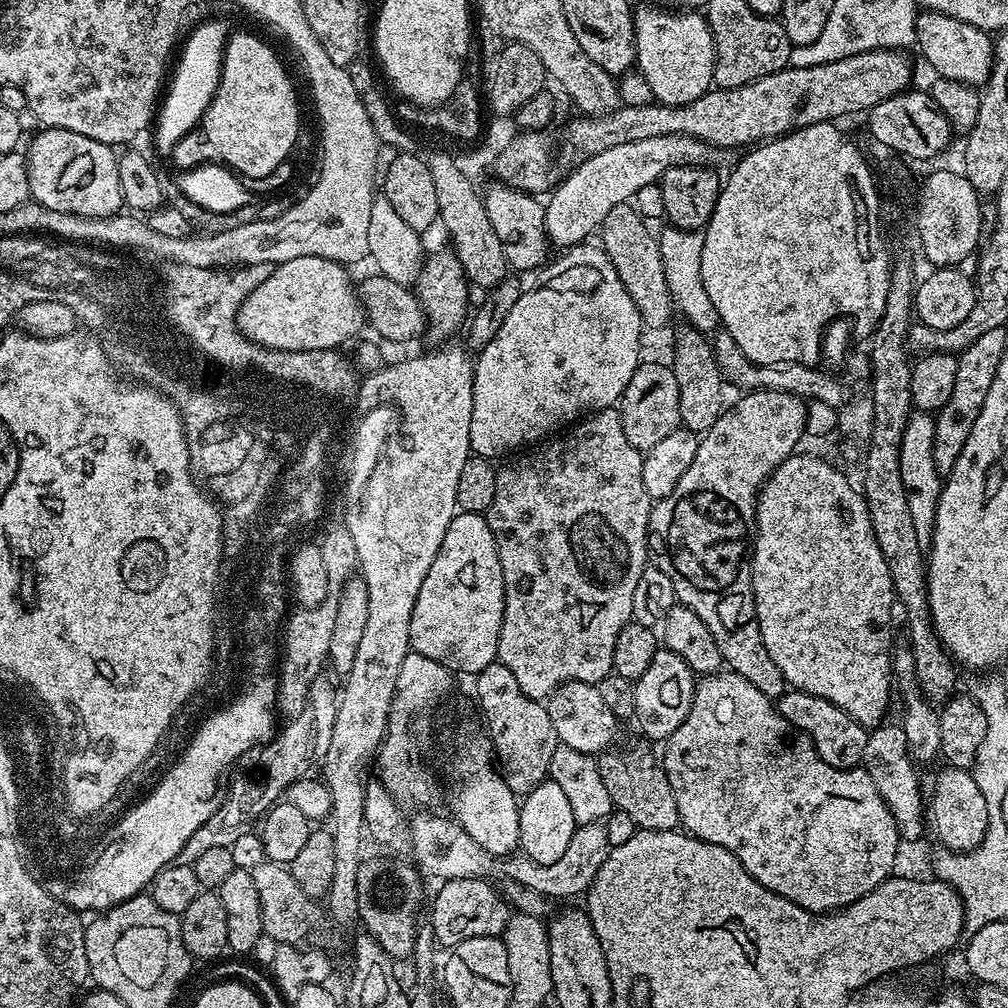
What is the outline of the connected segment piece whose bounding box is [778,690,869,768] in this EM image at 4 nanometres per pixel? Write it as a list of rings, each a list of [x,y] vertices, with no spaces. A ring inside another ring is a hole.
[[[795,690],[785,691],[779,697],[778,711],[786,722],[790,722],[798,731],[810,738],[810,742],[816,748],[816,753],[835,768],[859,768],[864,759],[866,742],[869,729],[862,727],[846,710],[834,706],[834,702],[826,702],[826,698],[818,698],[814,694],[806,694]]]

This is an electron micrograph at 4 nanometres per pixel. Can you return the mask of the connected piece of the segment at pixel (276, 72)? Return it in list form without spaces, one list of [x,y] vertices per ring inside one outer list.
[[[240,32],[227,37],[216,93],[200,123],[177,142],[170,160],[180,170],[215,162],[241,177],[258,179],[292,156],[299,132],[300,108],[283,62],[266,41]]]

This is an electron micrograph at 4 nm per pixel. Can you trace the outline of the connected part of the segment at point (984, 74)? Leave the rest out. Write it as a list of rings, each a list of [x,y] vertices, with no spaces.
[[[921,11],[916,17],[916,44],[928,59],[937,77],[957,80],[973,86],[987,85],[992,73],[993,37],[987,31],[969,22],[947,16],[946,13]]]

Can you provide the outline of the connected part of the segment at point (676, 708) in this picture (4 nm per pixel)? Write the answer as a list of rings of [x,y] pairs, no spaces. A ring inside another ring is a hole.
[[[657,647],[654,658],[650,658],[650,666],[646,666],[646,674],[642,674],[642,678],[636,684],[635,723],[640,723],[641,730],[650,739],[657,740],[657,742],[667,740],[670,734],[674,734],[674,730],[678,730],[678,726],[682,724],[686,718],[686,714],[690,712],[690,702],[694,696],[696,682],[697,677],[686,661],[678,658],[678,654],[674,654],[666,647]]]

